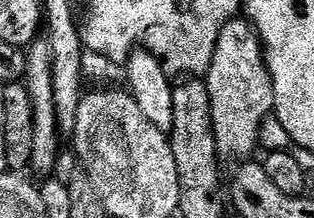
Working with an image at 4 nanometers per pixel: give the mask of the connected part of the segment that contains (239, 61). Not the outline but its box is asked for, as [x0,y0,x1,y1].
[204,17,274,160]

